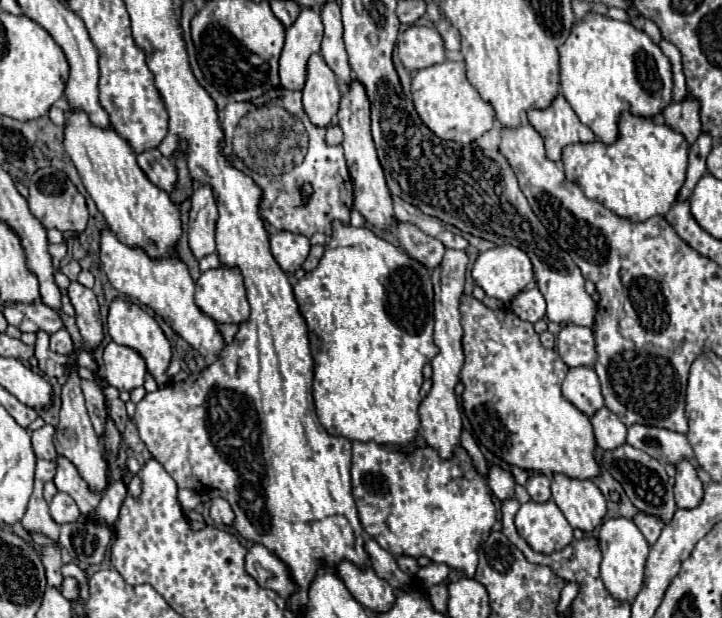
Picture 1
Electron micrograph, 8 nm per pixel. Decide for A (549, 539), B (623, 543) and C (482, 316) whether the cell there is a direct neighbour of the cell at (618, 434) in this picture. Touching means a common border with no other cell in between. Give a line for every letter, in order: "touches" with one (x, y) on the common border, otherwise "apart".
A: apart
B: apart
C: touches (593, 431)

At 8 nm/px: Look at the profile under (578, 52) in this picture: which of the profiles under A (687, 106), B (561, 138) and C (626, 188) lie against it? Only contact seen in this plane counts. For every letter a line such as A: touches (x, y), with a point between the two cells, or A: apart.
A: touches (665, 108)
B: touches (578, 117)
C: touches (618, 127)

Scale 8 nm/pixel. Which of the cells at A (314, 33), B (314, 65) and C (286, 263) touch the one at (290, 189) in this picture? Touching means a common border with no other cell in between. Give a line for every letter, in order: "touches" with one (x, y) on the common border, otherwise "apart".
A: touches (290, 89)
B: touches (307, 114)
C: touches (294, 233)

